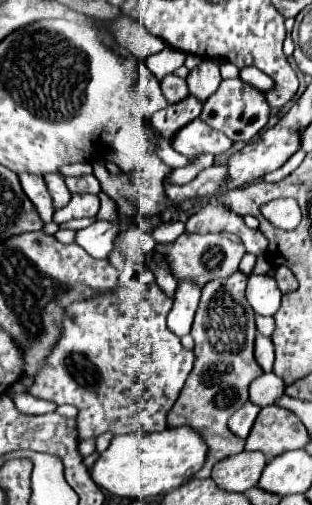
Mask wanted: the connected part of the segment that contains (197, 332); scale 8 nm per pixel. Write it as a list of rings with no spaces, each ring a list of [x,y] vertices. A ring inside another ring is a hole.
[[[234,272],[228,278],[218,278],[202,288],[200,306],[192,324],[194,338],[194,368],[174,404],[168,412],[168,426],[192,426],[198,428],[210,444],[210,456],[198,472],[198,478],[208,478],[216,462],[226,456],[244,450],[244,440],[230,432],[230,416],[248,400],[250,382],[262,374],[262,368],[254,360],[254,310],[244,298],[248,276]]]

